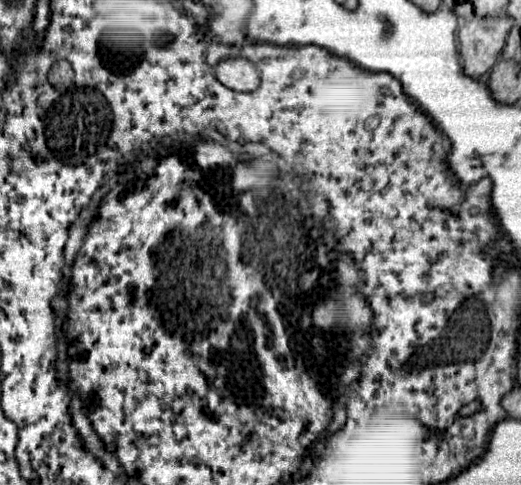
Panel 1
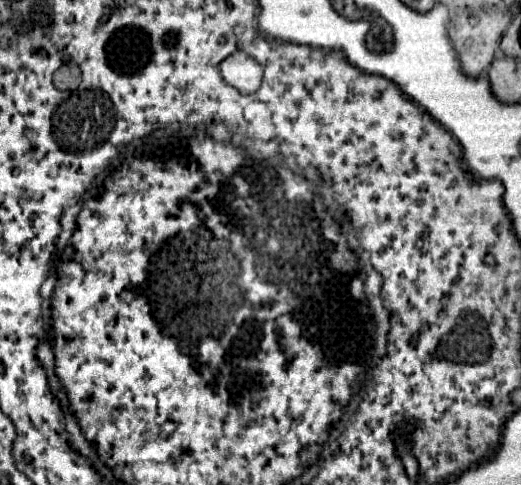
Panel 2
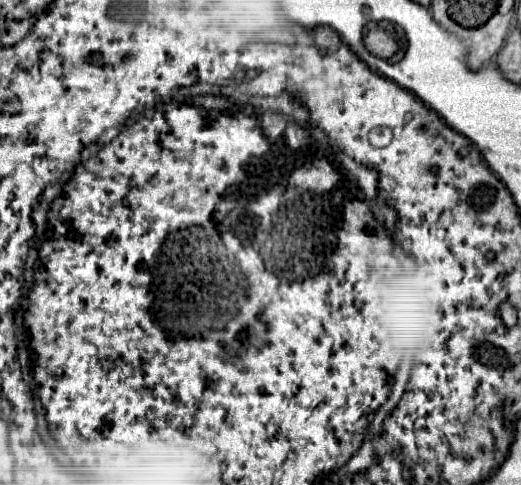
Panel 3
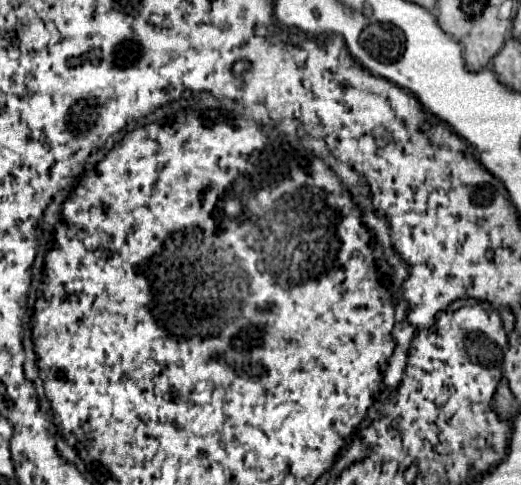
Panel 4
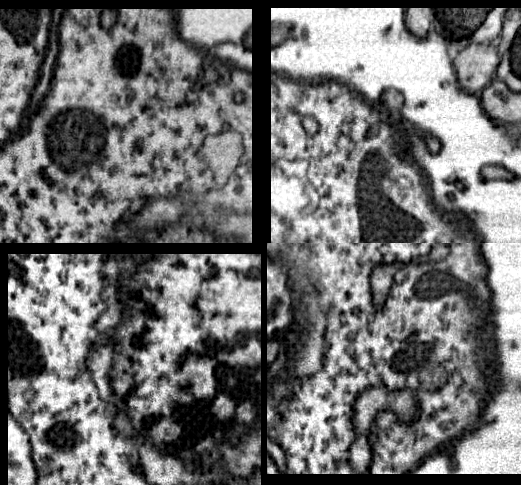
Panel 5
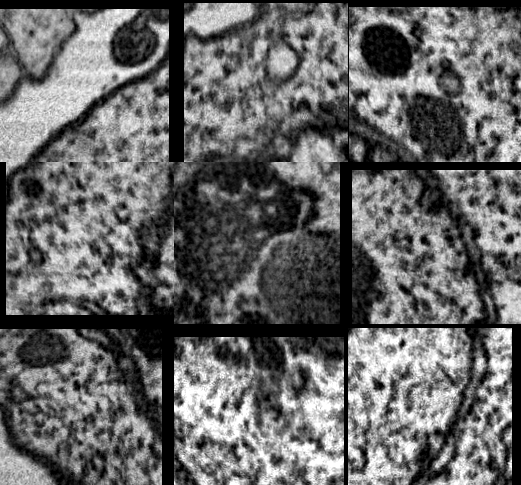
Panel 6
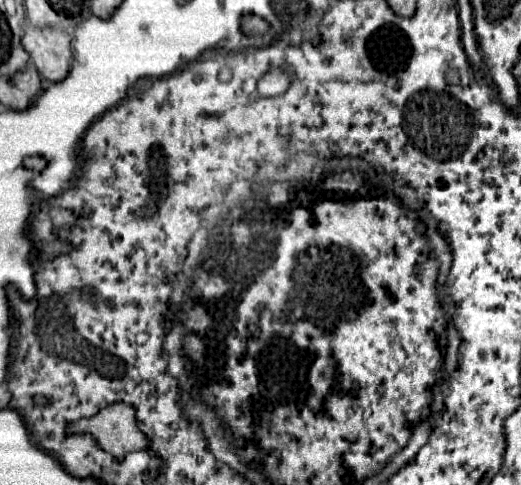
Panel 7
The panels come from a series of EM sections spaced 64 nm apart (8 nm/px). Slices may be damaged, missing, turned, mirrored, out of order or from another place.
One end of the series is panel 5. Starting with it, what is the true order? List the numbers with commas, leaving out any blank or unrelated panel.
5, 7, 1, 2, 6, 4, 3

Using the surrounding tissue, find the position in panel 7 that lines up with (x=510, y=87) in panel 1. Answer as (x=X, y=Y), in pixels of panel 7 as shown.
(x=13, y=89)

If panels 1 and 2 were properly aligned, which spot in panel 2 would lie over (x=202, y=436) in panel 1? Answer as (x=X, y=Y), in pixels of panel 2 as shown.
(x=195, y=432)

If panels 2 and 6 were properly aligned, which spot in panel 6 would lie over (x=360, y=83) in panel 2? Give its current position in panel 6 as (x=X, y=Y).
(x=151, y=88)

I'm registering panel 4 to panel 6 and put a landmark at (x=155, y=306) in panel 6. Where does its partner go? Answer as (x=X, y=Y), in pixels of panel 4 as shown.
(x=378, y=314)

